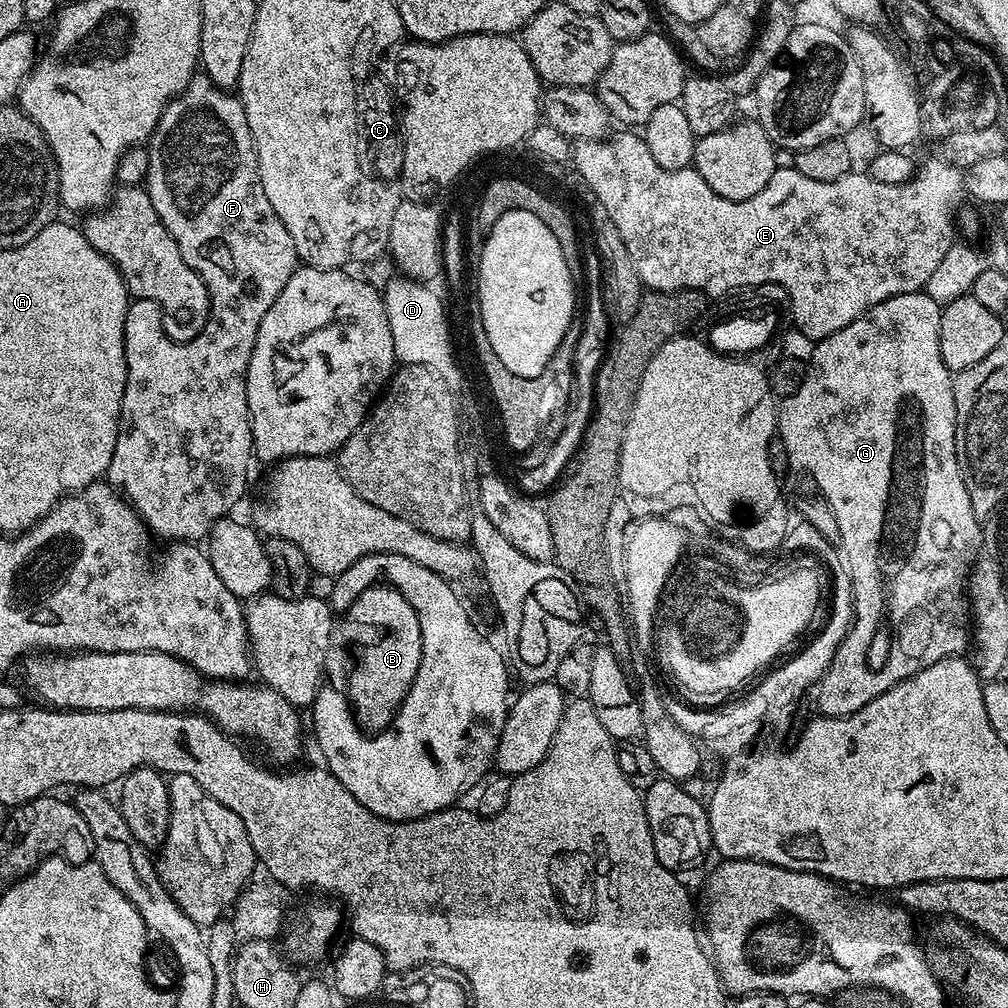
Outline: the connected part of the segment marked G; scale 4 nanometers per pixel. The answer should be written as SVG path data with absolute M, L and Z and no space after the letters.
M924 290L903 292L897 296L886 298L886 302L868 309L867 312L862 313L854 322L850 322L850 326L842 326L842 330L830 334L825 340L815 341L812 357L806 361L806 371L802 386L798 386L798 390L793 396L783 397L782 403L778 408L778 440L779 443L780 440L784 443L784 452L788 455L788 458L786 458L787 463L801 470L807 469L807 471L810 471L820 481L819 487L824 488L824 492L828 494L828 498L831 500L830 510L833 512L834 522L838 526L841 535L838 539L838 544L847 545L848 557L851 561L852 574L855 577L856 584L856 588L852 591L852 601L856 603L856 615L852 617L852 627L847 629L846 638L838 646L830 666L824 671L823 676L818 681L818 689L820 688L820 708L818 708L818 712L821 716L841 717L854 714L858 710L862 710L862 706L866 706L866 702L878 698L878 694L886 694L886 690L890 690L895 684L902 682L906 678L910 678L915 672L920 672L926 666L934 666L934 662L942 662L943 660L949 660L951 656L960 656L967 653L970 648L969 597L966 593L969 591L970 573L978 560L982 547L982 537L980 538L980 524L982 524L982 520L981 517L974 514L974 506L970 506L970 494L966 494L966 486L964 485L964 479L960 473L958 458L956 457L956 407L954 406L954 390L952 389L954 376L942 362L942 350L940 349L941 311L942 306L938 303L936 297L929 296L927 291Z

